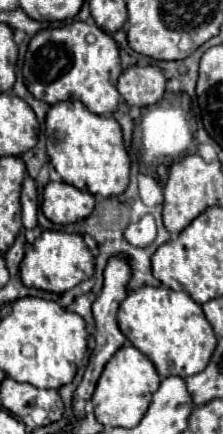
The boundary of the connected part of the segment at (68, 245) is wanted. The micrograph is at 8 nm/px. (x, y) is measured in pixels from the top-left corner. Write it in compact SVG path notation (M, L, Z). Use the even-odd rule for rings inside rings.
M44 230L42 236L30 248L26 248L26 256L20 262L20 278L24 286L54 294L64 294L72 290L80 282L90 280L92 274L94 274L94 256L90 254L82 236L78 234Z

